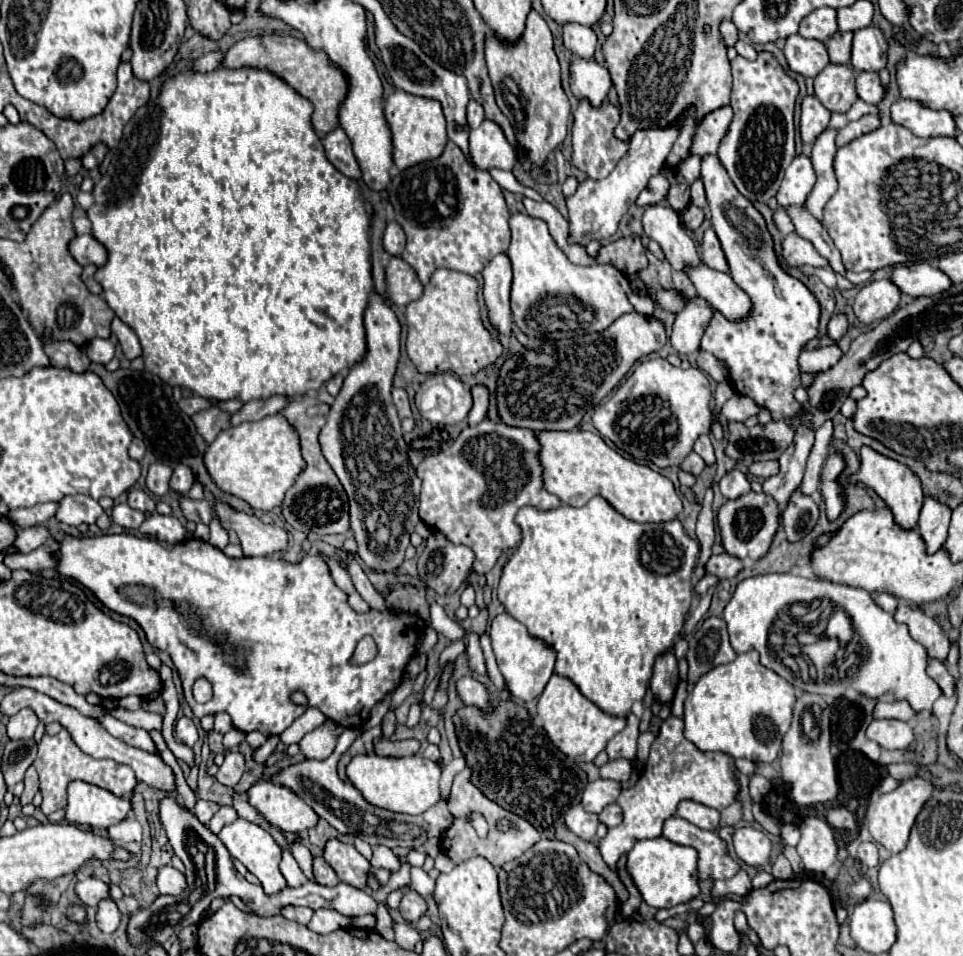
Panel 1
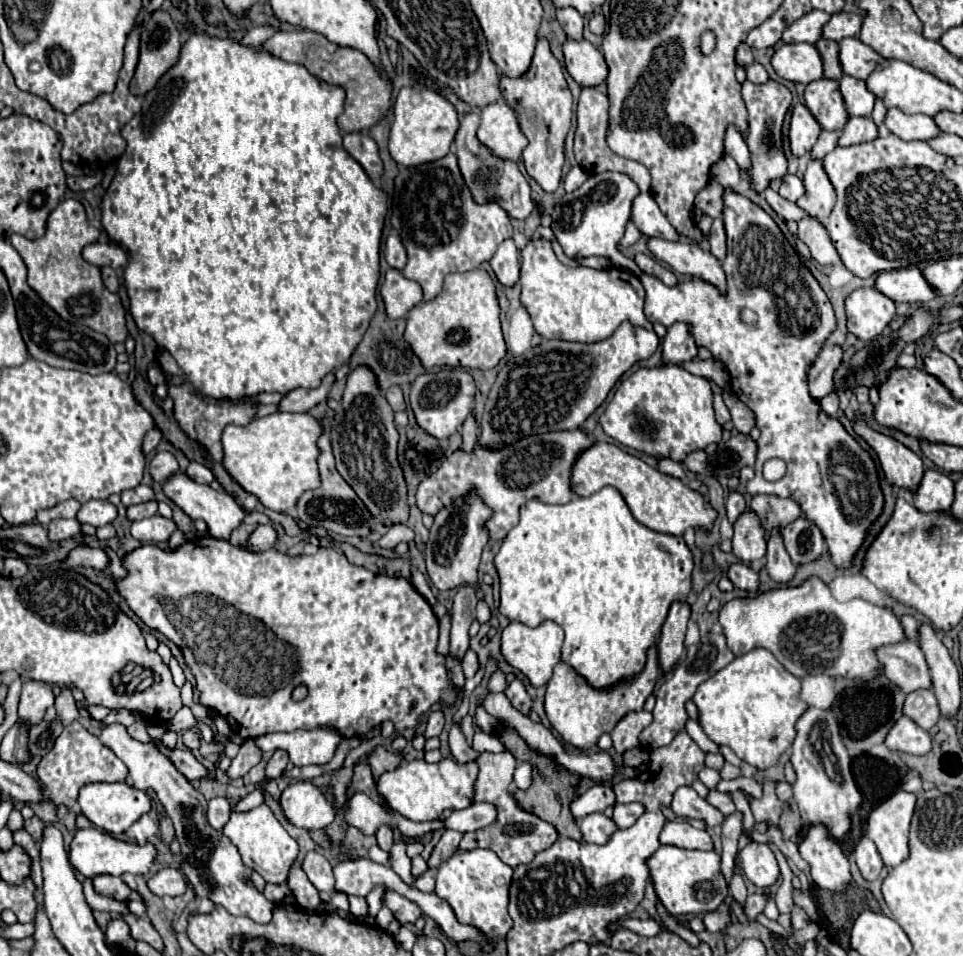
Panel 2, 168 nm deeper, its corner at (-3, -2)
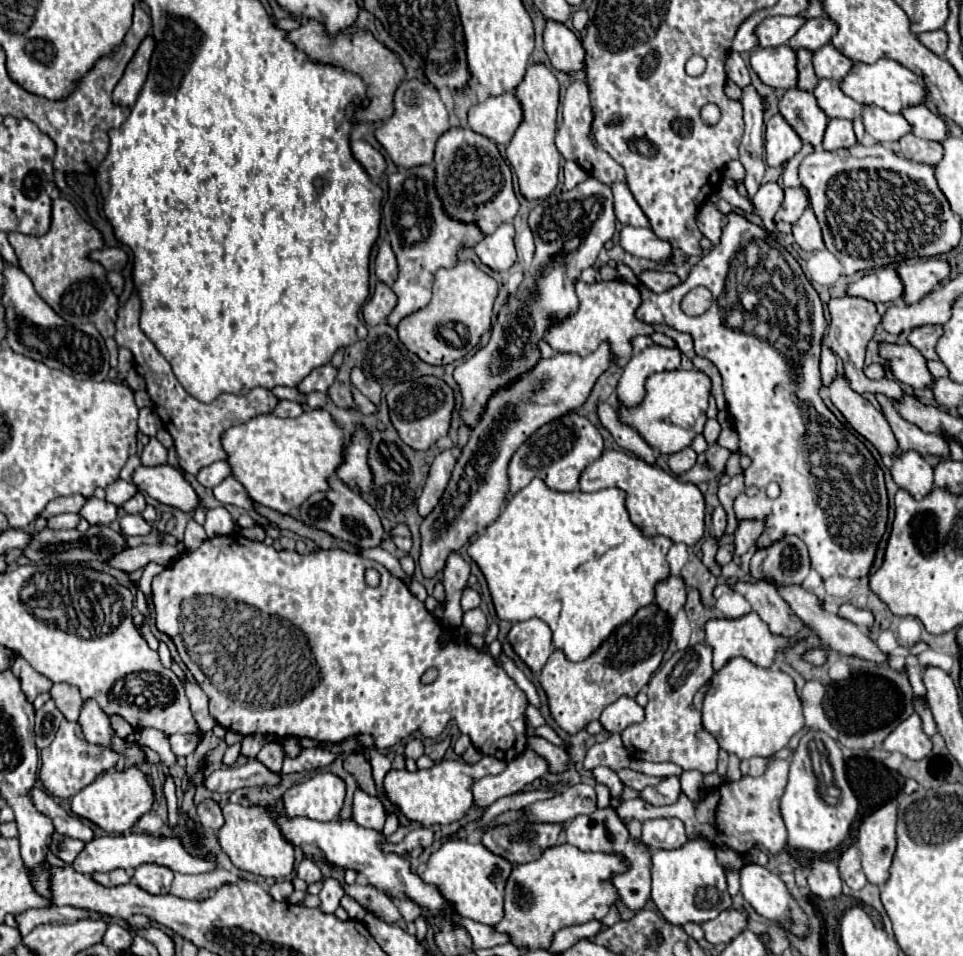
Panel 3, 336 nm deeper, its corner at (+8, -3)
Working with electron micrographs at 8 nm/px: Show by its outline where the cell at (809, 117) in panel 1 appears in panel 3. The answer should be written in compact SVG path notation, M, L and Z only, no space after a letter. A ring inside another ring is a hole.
M774 115L764 133L764 149L766 149L766 163L770 167L780 167L786 165L788 159L792 159L800 149L802 143L796 139L796 131L784 123L782 115Z

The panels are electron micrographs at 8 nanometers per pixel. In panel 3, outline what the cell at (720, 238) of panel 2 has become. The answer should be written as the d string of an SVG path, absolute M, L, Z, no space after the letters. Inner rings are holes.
M704 203L698 209L698 217L696 217L698 229L704 233L704 237L708 237L714 245L720 243L720 233L722 233L722 213L718 211L718 207L714 203Z

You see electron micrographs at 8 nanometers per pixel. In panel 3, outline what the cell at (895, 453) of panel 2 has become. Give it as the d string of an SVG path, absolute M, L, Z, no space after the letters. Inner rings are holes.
M838 373L826 389L834 407L862 437L866 437L880 453L896 455L896 437L892 435L888 421L884 419L884 415L880 415L878 409L872 407L868 399L852 391L850 381L844 373Z

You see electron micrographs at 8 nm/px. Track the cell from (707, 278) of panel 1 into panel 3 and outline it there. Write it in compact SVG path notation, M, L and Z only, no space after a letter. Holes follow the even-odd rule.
M624 225L620 229L620 245L634 257L644 257L652 261L660 261L672 255L672 247L668 241L658 239L648 227L632 227Z

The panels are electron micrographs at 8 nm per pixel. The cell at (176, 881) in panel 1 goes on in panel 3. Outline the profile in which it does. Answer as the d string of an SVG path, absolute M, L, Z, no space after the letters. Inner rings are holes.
M140 865L134 869L134 883L148 893L168 893L174 873L164 865Z

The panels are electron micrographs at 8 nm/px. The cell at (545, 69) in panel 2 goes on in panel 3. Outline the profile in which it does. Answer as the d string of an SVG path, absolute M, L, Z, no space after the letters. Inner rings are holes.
M542 63L530 65L524 81L516 87L516 97L524 107L524 119L516 129L512 141L506 145L506 159L510 161L510 167L518 177L520 193L524 195L524 199L546 199L554 191L560 171L560 151L554 145L558 81Z

